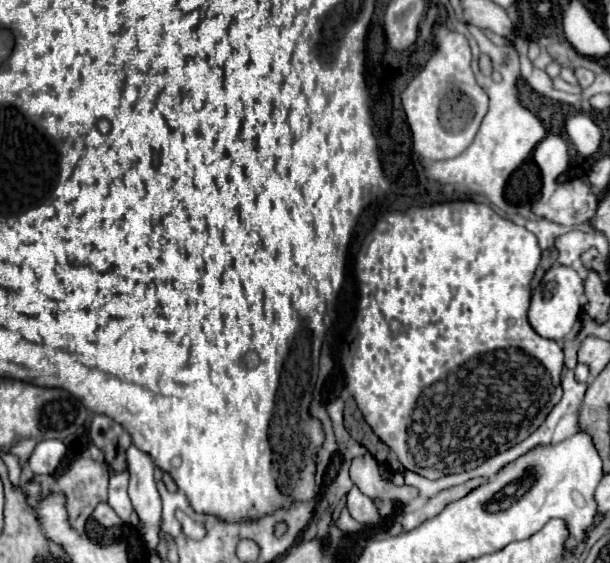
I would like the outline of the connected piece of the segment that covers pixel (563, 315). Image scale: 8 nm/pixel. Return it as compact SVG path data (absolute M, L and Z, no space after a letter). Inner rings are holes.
M552 266L540 286L536 290L532 290L532 302L530 302L530 310L528 310L528 320L530 320L530 326L542 336L542 338L548 338L548 340L554 340L554 342L560 342L566 338L566 334L572 330L574 322L578 320L578 314L580 314L580 296L584 294L584 284L582 284L582 278L578 276L576 270L568 268L568 266Z

